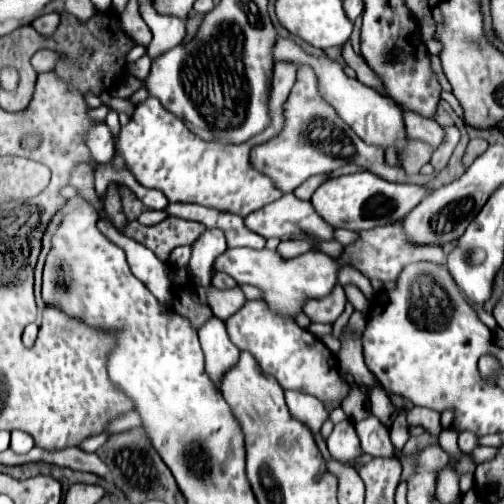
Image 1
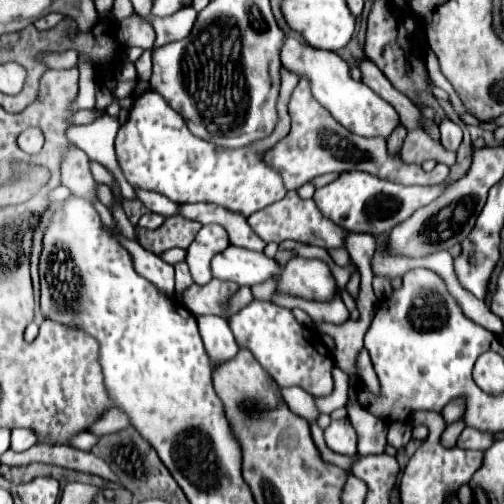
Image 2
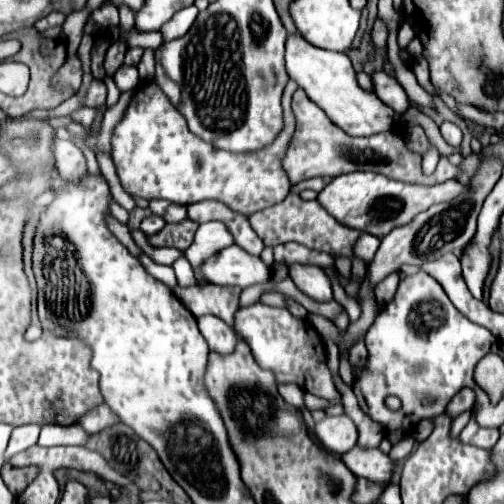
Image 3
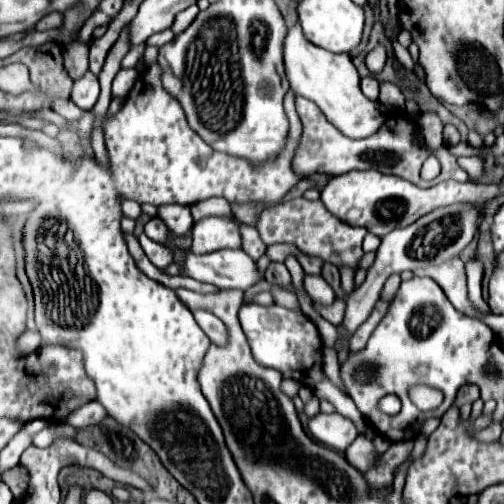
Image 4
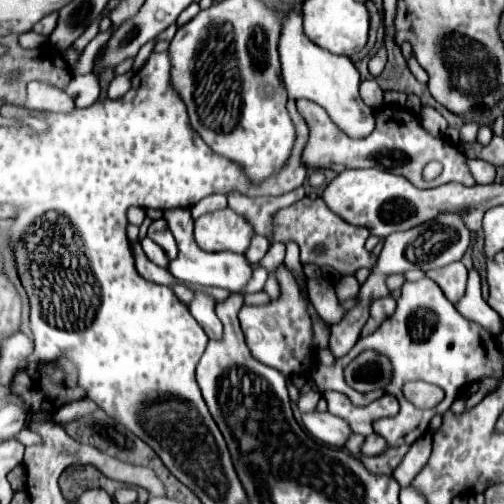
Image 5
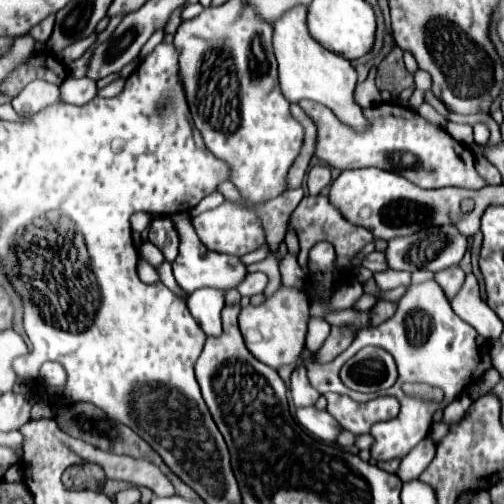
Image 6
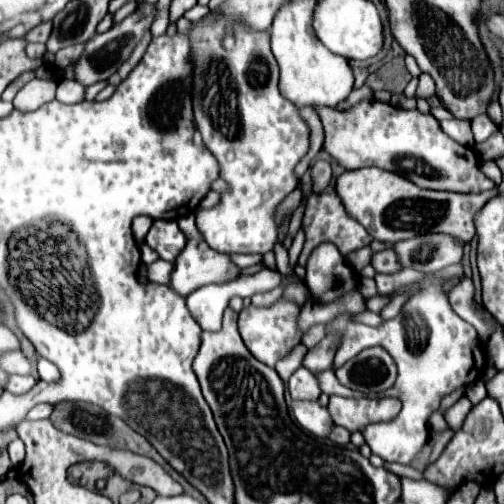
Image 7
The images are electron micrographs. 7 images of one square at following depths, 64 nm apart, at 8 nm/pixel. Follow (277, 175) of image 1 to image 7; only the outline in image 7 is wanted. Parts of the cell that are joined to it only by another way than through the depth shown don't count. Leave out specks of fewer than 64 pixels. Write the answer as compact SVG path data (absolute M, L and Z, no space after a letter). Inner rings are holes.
M374 98L354 104L346 112L332 108L316 108L324 124L324 150L338 160L346 170L364 166L380 166L400 176L408 176L420 188L478 194L496 188L496 184L480 170L480 158L472 148L466 148L448 138L438 120L420 110L400 110Z

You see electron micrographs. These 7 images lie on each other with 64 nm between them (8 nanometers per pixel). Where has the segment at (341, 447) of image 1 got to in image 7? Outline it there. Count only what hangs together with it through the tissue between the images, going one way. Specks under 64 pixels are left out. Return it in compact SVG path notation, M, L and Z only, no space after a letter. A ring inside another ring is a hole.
M294 400L292 412L294 412L298 424L318 438L326 438L334 426L328 410L324 406L320 406L318 400Z

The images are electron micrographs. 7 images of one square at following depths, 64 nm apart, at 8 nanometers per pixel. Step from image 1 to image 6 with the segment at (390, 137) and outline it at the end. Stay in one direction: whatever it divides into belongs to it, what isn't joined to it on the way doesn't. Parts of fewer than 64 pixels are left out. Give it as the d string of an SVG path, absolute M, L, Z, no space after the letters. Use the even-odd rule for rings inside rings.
M296 6L286 10L276 22L274 22L274 54L280 68L280 88L284 98L288 98L292 104L298 104L300 100L312 100L320 102L346 124L352 128L366 128L366 118L362 116L362 108L354 102L354 86L356 86L356 70L352 64L332 54L330 50L322 48L308 32L306 26L308 6Z

